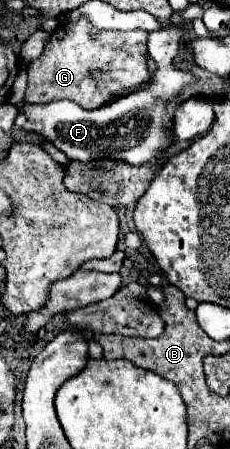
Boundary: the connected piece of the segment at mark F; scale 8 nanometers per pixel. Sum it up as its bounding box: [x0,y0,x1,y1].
[22,25,194,165]

